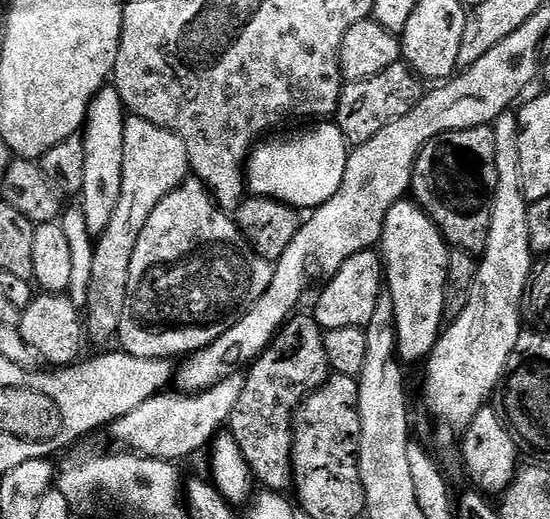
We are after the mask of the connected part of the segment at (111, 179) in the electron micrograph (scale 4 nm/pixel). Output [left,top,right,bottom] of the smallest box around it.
[78,86,126,238]

